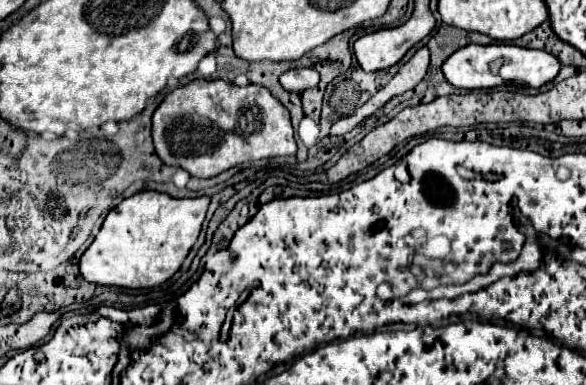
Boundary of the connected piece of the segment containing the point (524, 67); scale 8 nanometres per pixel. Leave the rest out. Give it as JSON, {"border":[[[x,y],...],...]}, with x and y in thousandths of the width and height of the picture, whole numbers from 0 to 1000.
{"border":[[[797,114],[773,135],[759,161],[756,161],[756,192],[766,218],[776,229],[797,229],[797,234],[814,234],[814,229],[845,229],[862,213],[886,213],[906,229],[923,229],[927,218],[940,213],[954,192],[954,156],[927,130],[903,130],[889,125],[879,114],[834,114],[834,119],[817,119],[817,114]]]}

